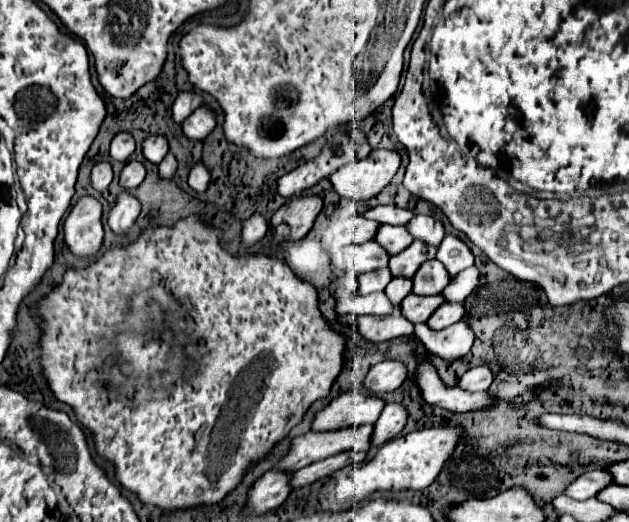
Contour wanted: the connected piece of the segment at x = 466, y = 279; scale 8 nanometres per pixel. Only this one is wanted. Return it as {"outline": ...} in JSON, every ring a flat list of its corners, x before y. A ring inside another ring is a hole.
{"outline":[[468,267,460,275,456,275,456,279,452,279,440,295,446,299,446,303,462,303,474,291,476,285,478,285,478,269]]}

